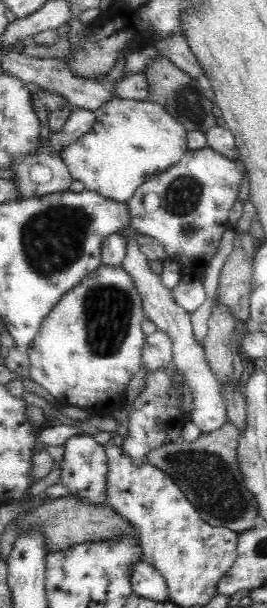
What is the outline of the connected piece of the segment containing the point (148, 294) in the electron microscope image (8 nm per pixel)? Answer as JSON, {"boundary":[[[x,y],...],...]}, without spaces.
{"boundary":[[[131,226],[126,227],[120,233],[127,238],[126,256],[122,267],[132,277],[132,282],[140,295],[146,318],[152,320],[158,330],[166,333],[172,343],[175,371],[183,378],[183,383],[193,397],[192,410],[190,410],[193,424],[198,426],[202,434],[214,434],[214,432],[222,430],[222,426],[229,422],[227,408],[223,400],[221,384],[214,377],[214,373],[206,361],[203,343],[195,340],[191,314],[178,306],[171,290],[164,287],[160,277],[150,271],[148,257],[140,252],[140,247],[134,239],[134,229]]]}

